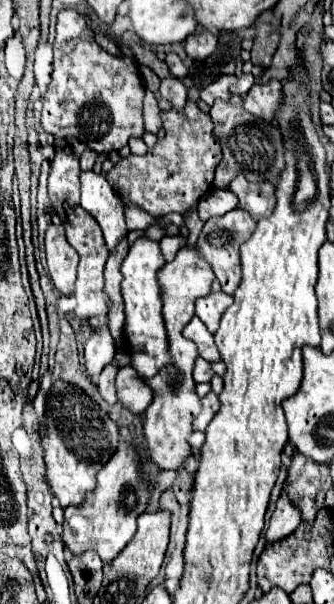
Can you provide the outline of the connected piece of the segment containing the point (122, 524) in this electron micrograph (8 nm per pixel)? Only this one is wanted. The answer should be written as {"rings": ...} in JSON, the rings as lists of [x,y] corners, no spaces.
{"rings":[[[119,443],[115,455],[97,473],[97,489],[87,495],[87,501],[79,507],[65,509],[63,521],[63,545],[73,553],[81,555],[87,549],[99,553],[103,563],[109,563],[117,553],[131,541],[137,529],[137,517],[145,511],[151,495],[151,485],[139,477],[139,459],[129,443]]]}

